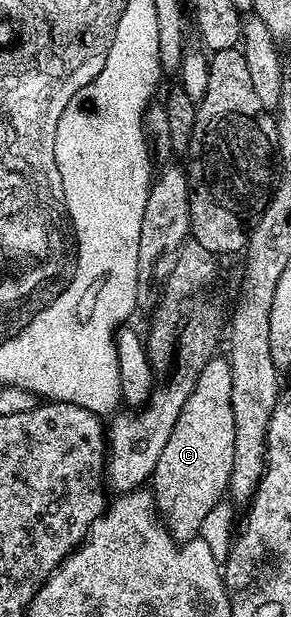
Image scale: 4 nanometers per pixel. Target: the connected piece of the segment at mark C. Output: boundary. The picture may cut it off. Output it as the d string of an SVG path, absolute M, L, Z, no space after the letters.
M213 356L206 368L202 368L200 379L194 384L194 392L190 392L182 408L182 416L178 416L178 424L174 424L174 432L170 432L170 440L166 440L166 448L162 448L162 456L158 456L158 464L150 479L156 509L166 516L168 531L179 543L199 535L202 520L206 520L206 512L210 512L221 502L228 488L230 472L234 468L234 408L230 404L231 383L232 369L227 357Z

